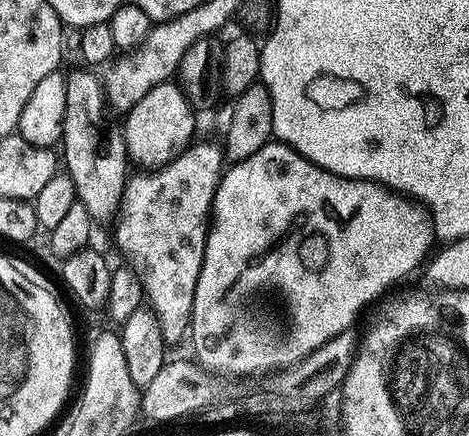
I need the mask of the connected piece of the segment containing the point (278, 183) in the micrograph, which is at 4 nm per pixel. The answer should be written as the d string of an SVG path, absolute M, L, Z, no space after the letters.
M270 140L265 143L261 149L248 159L243 159L240 162L228 165L223 171L223 179L219 182L219 187L215 193L215 204L213 207L213 221L210 223L207 231L207 247L205 248L205 256L201 264L201 276L197 280L197 292L193 296L193 312L191 313L191 328L189 331L189 343L191 342L191 350L195 353L193 355L194 361L200 366L203 365L205 369L211 374L220 374L223 378L255 378L258 374L271 374L274 370L287 370L290 366L295 366L298 362L303 362L316 355L318 349L321 348L327 341L333 340L341 332L352 329L356 325L354 323L363 314L363 309L366 308L370 302L375 302L383 293L386 292L390 286L398 284L402 278L407 278L415 269L422 267L428 261L429 255L432 253L431 242L436 241L435 228L431 224L431 216L420 203L402 195L395 193L394 190L388 190L387 187L379 185L377 182L367 182L363 178L342 178L340 174L329 172L325 168L315 166L305 156L301 156L295 151L292 146L287 146L284 142L278 140Z

